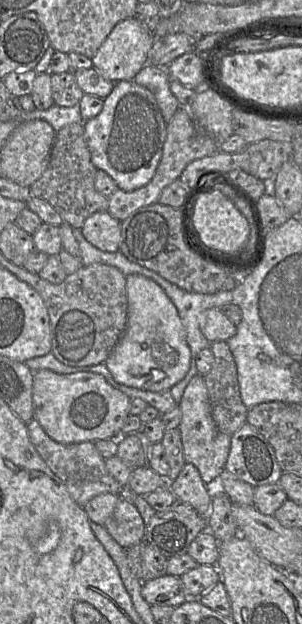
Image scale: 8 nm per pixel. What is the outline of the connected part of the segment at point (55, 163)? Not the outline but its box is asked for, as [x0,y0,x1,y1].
[30,122,109,229]

